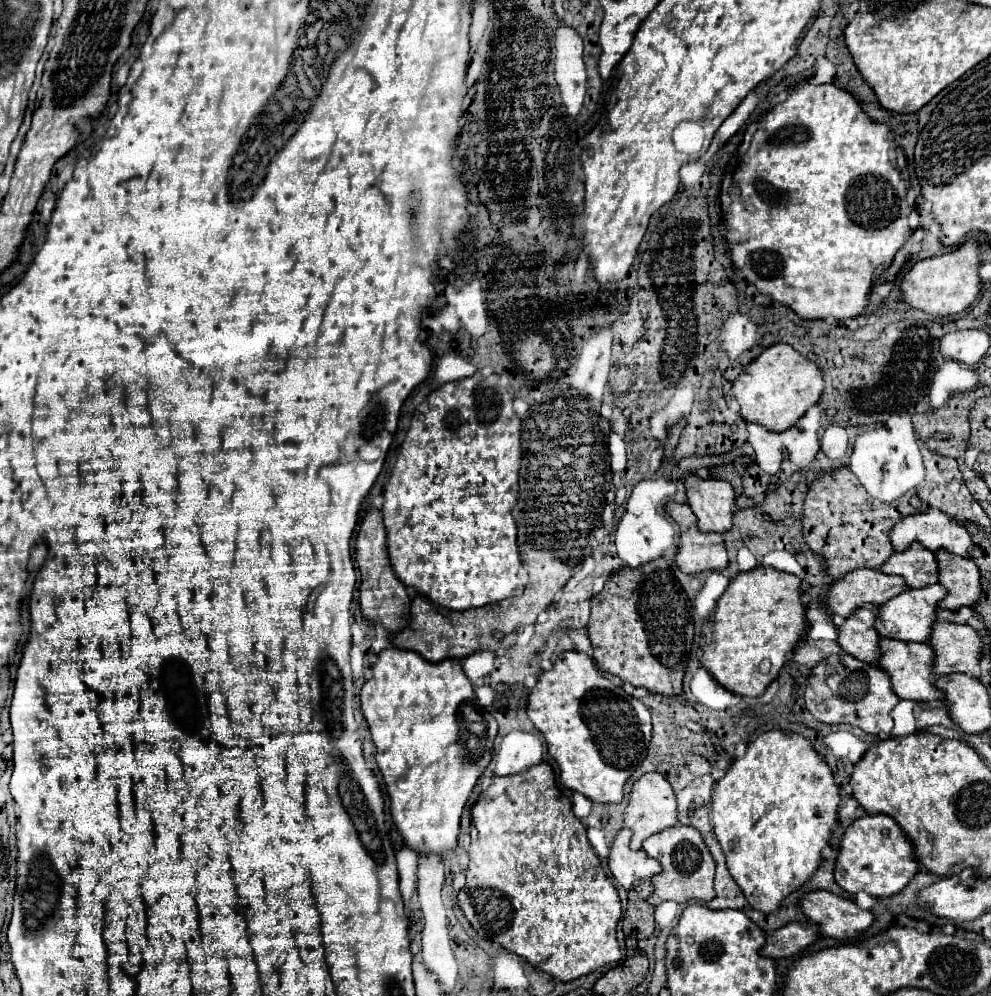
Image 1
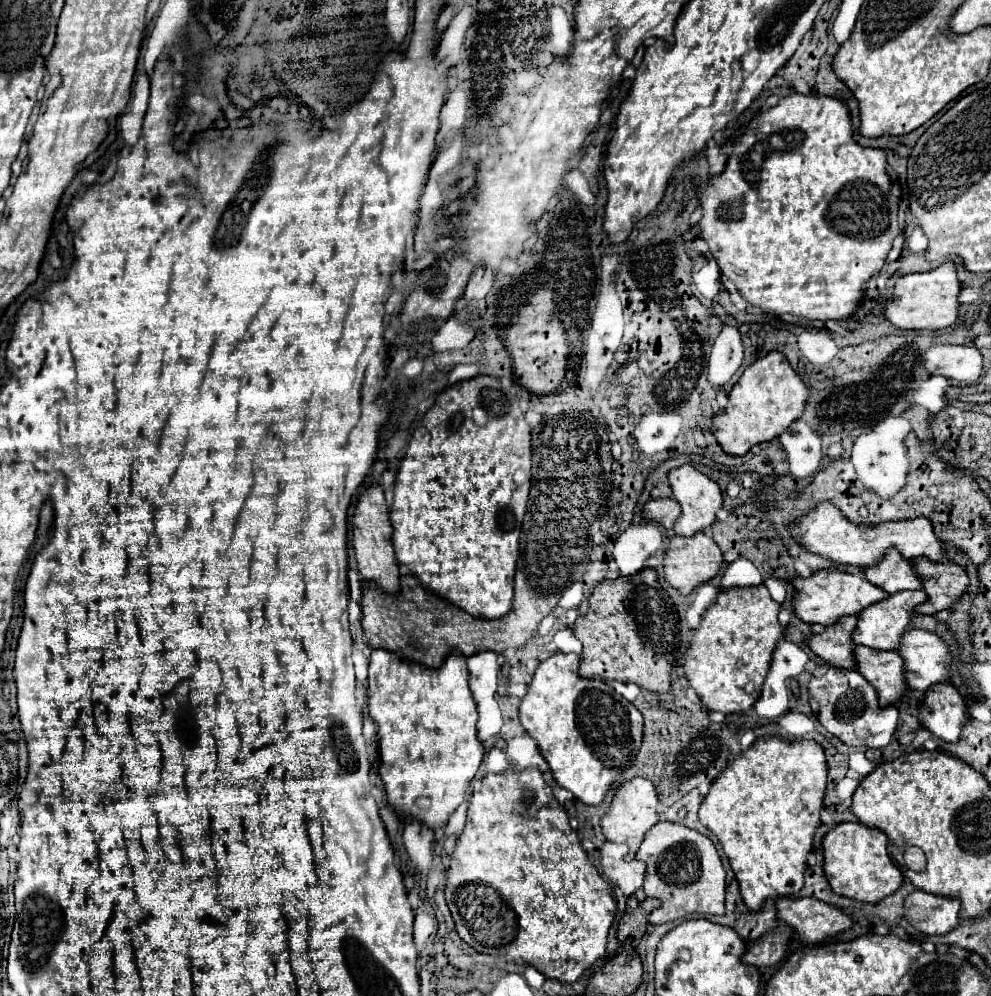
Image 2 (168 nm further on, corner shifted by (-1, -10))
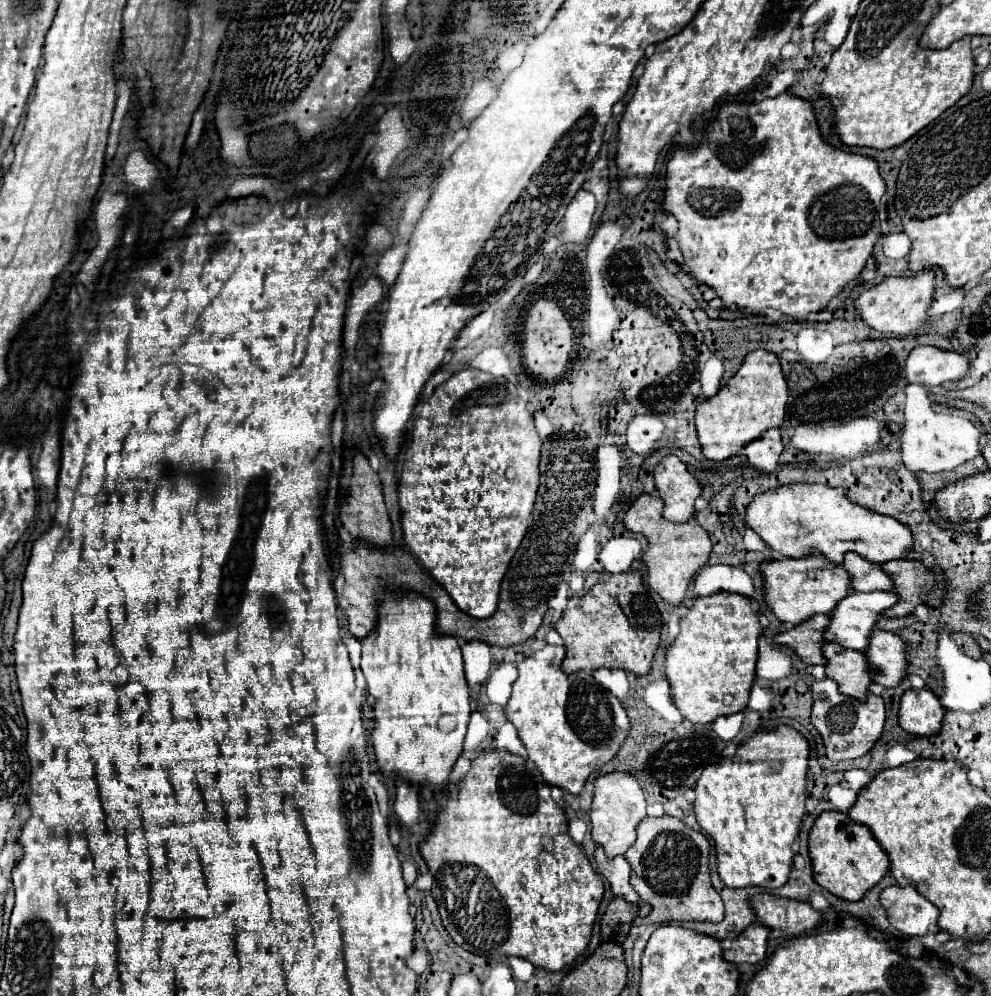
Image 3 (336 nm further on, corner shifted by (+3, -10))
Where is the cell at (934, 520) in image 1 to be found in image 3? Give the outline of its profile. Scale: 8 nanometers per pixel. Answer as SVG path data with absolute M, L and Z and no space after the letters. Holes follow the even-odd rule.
M793 484L759 494L747 508L745 524L775 552L789 558L805 558L815 550L831 562L841 564L843 554L857 552L871 562L883 564L907 558L913 546L913 534L905 524L849 502L843 488L829 488L823 484Z

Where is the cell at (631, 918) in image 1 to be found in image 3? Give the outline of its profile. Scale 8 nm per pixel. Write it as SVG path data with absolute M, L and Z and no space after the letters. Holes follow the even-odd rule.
M615 898L605 916L601 918L601 936L603 936L603 942L623 942L629 934L629 928L635 920L635 916L639 916L639 906L637 904L627 904L623 898Z

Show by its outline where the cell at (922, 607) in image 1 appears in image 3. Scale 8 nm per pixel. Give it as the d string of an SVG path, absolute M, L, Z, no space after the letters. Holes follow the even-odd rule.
M853 592L847 598L843 598L843 602L837 604L837 608L831 612L831 626L825 630L825 640L829 642L837 642L843 648L851 648L851 650L865 650L867 642L871 638L871 632L877 626L877 620L881 618L883 610L895 606L899 602L899 596L895 592Z

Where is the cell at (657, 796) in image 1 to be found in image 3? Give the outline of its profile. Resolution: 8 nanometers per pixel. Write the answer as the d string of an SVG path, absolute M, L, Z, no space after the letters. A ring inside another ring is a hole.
M609 772L595 780L595 798L591 804L591 836L605 848L607 858L621 856L635 844L635 828L645 818L645 794L629 772Z

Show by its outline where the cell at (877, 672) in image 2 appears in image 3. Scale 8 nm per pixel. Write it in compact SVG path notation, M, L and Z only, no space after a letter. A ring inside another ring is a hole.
M827 642L823 646L827 658L827 676L833 678L843 694L849 694L857 700L867 700L871 682L871 664L867 662L865 652L847 650Z

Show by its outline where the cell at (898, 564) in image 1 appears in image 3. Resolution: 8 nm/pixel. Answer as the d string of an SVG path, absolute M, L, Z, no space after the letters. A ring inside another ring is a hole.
M855 552L845 554L841 564L853 576L853 590L855 592L875 592L875 590L893 590L891 576L881 568L877 562L869 562Z

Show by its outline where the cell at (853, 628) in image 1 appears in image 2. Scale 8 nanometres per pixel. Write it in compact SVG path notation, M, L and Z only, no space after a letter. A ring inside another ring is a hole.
M843 616L839 622L827 626L823 632L809 634L807 646L817 654L825 664L845 670L855 670L853 662L853 642L851 630L855 630L857 616Z

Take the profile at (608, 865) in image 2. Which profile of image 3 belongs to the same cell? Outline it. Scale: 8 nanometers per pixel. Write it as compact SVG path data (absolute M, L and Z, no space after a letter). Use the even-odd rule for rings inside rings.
M597 846L595 862L597 862L597 872L607 878L607 882L611 884L611 890L613 890L615 896L623 896L629 904L637 904L639 902L637 892L629 884L631 864L623 856L615 856L613 860L609 860L605 856L605 852L603 852L603 848Z

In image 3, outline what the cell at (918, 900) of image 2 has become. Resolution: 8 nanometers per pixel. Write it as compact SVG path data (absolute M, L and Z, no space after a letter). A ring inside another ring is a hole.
M889 886L881 892L881 904L887 910L891 926L905 936L925 936L939 920L939 910L915 888Z

